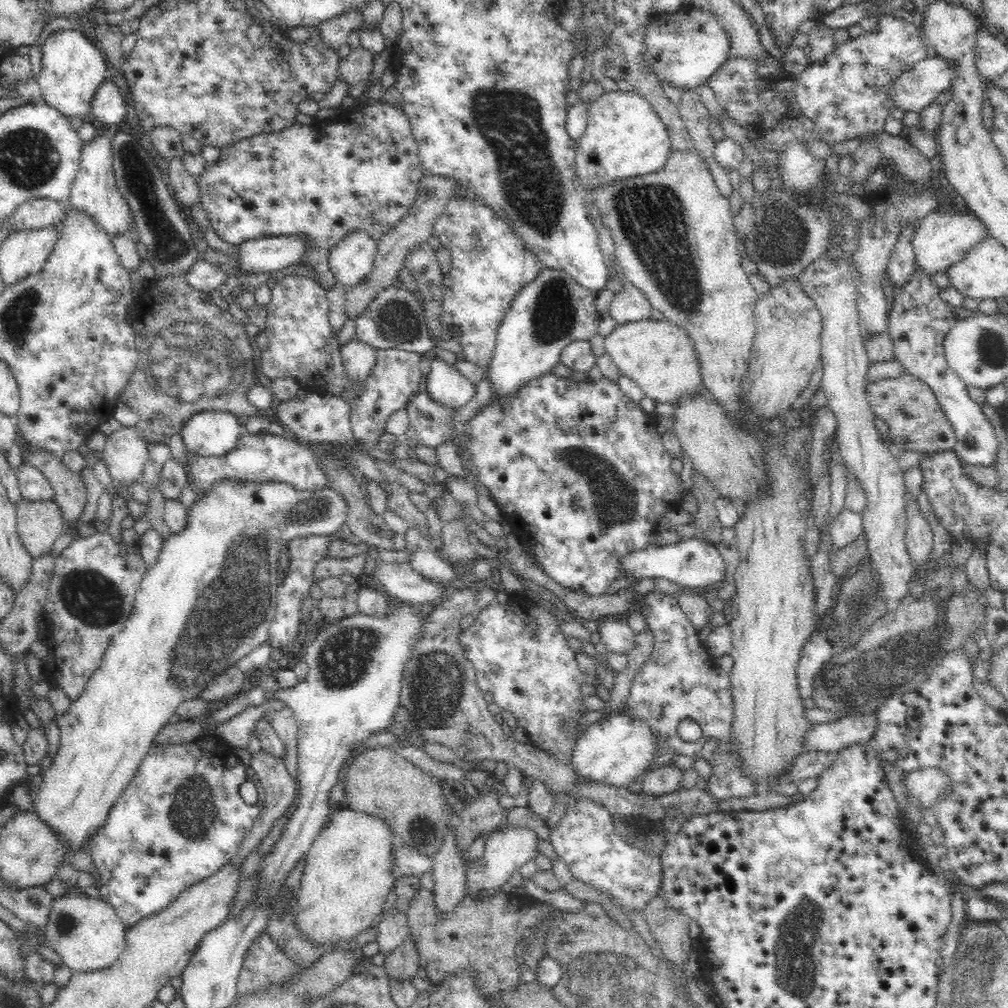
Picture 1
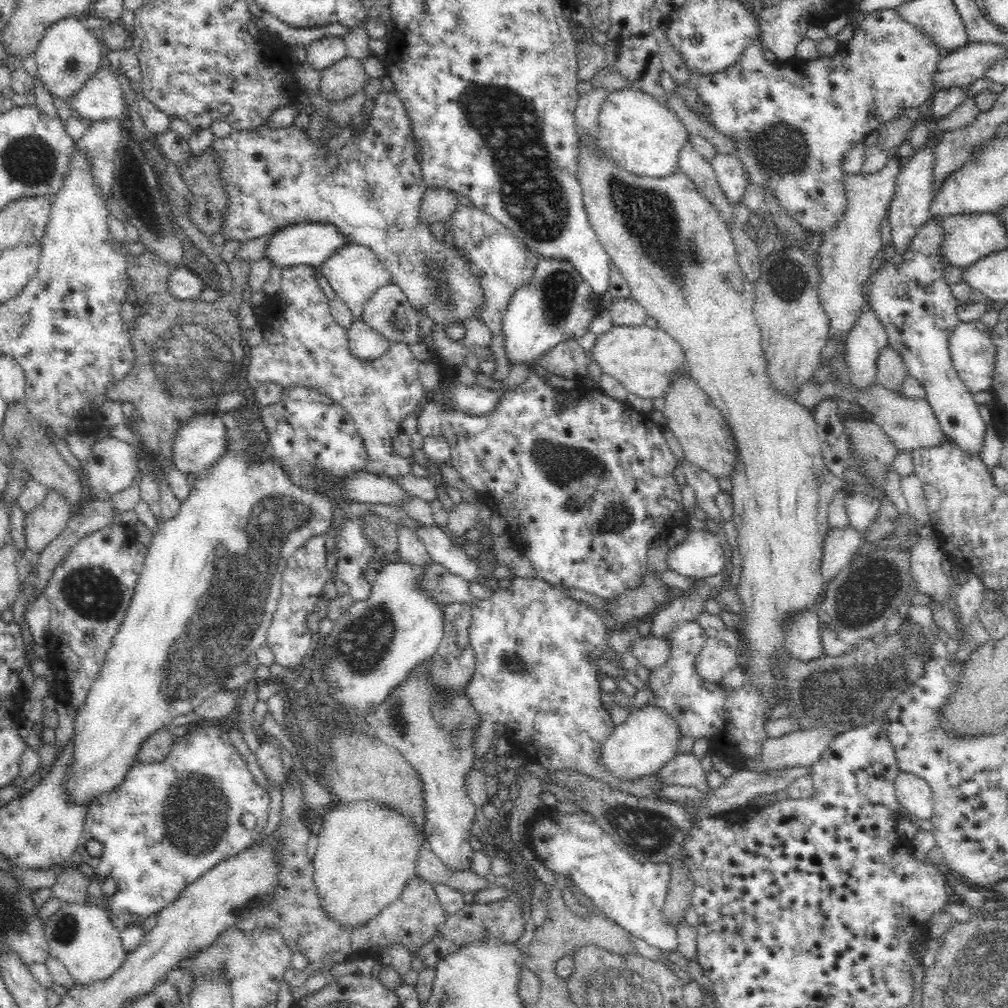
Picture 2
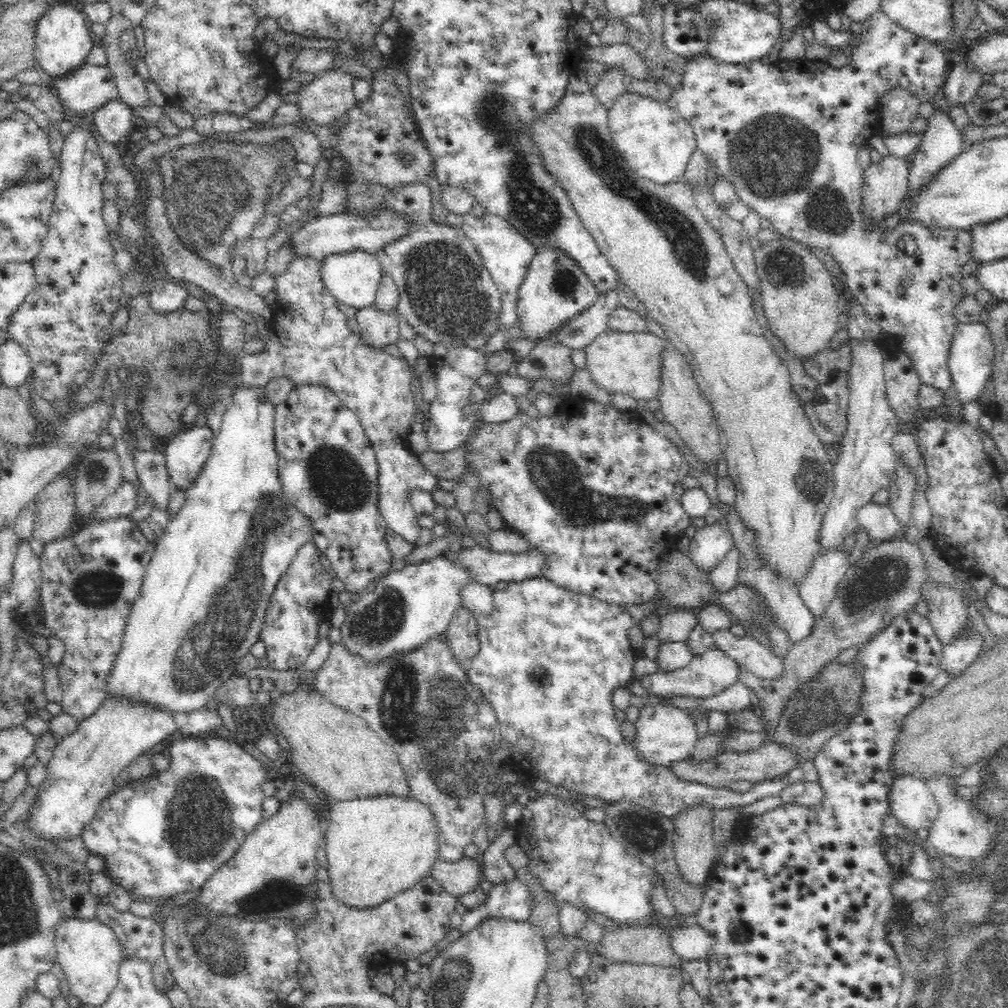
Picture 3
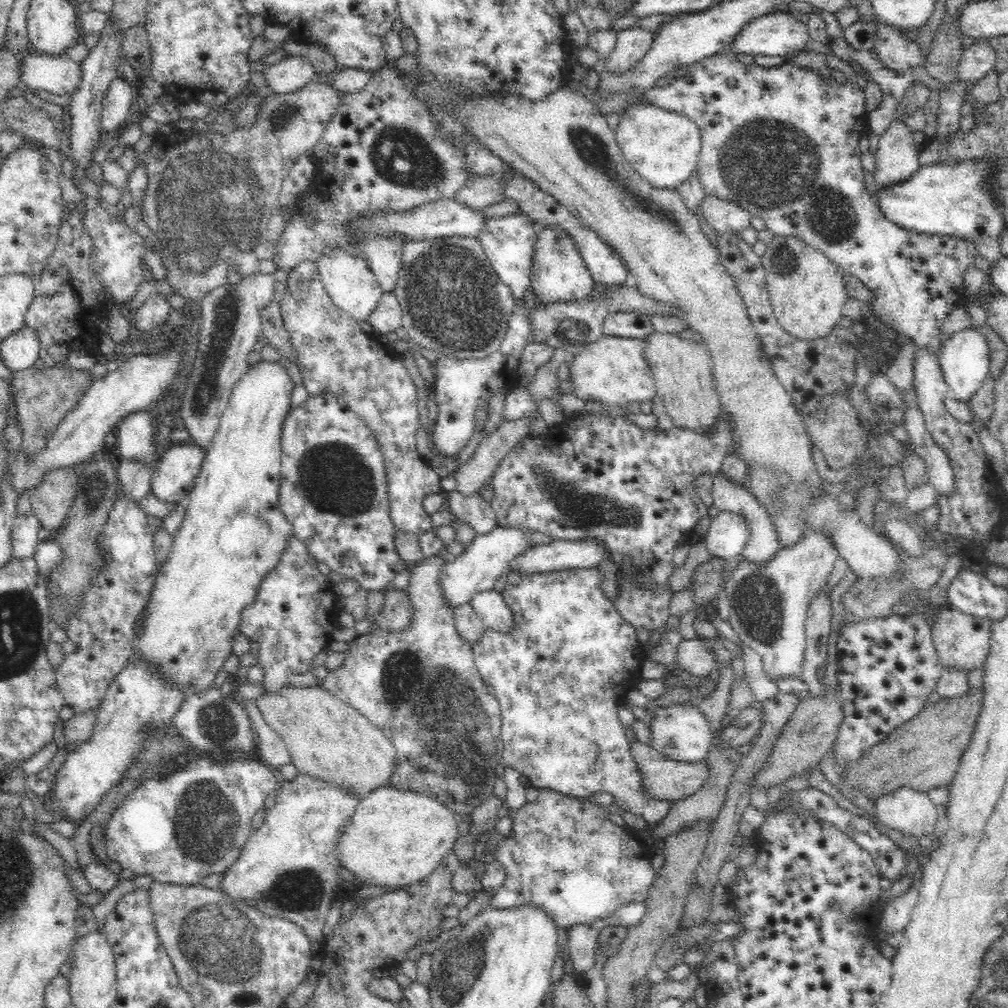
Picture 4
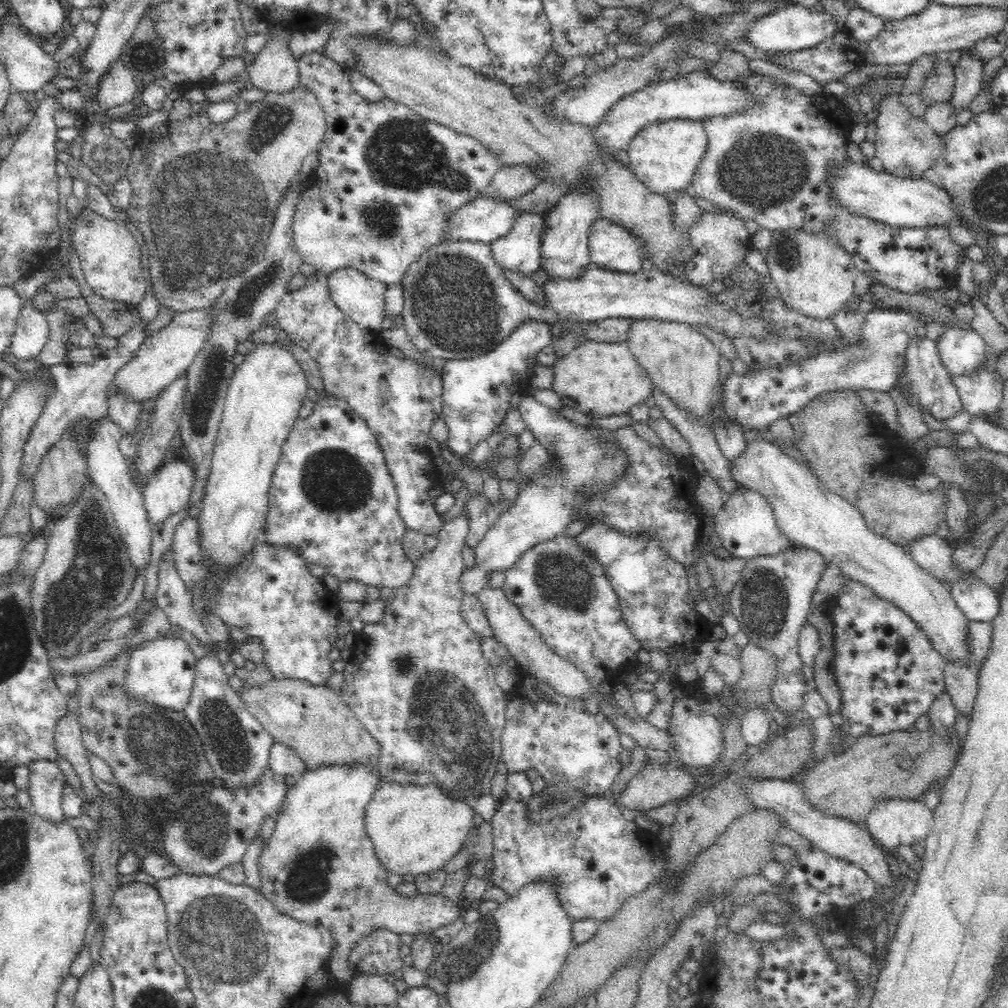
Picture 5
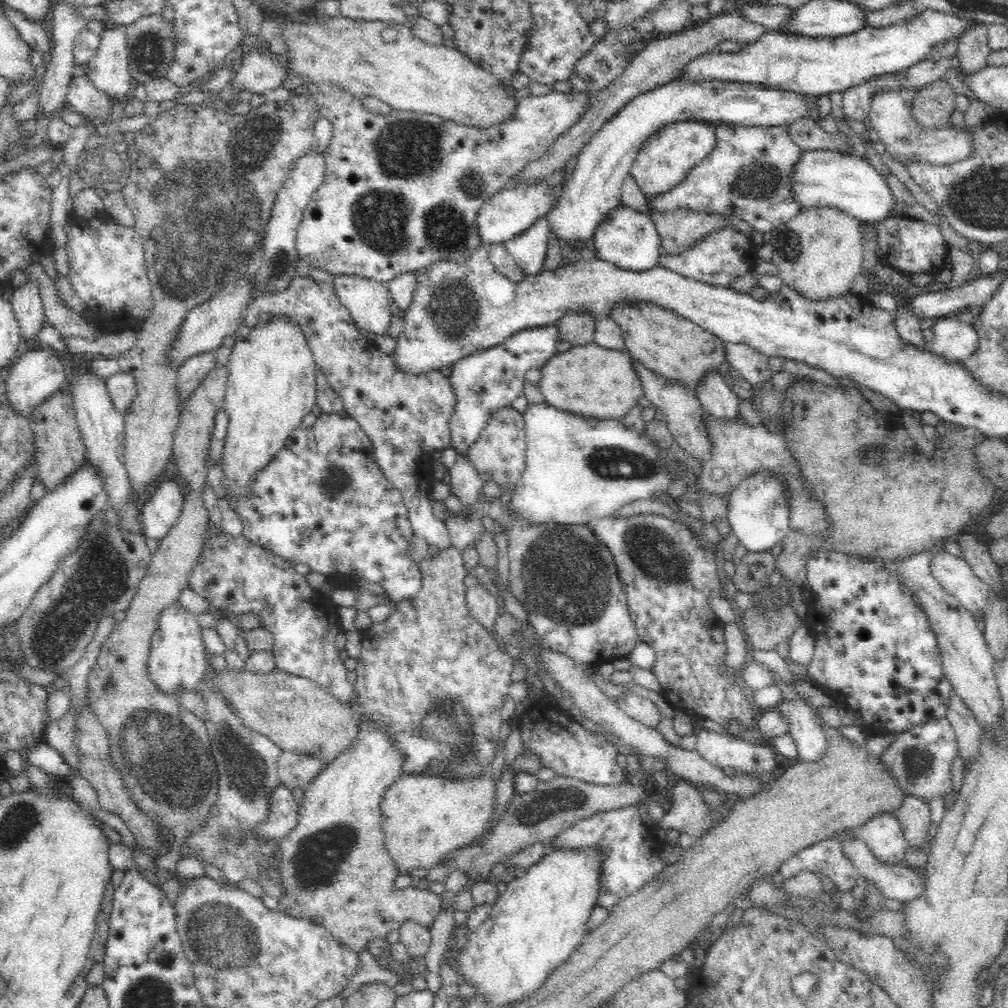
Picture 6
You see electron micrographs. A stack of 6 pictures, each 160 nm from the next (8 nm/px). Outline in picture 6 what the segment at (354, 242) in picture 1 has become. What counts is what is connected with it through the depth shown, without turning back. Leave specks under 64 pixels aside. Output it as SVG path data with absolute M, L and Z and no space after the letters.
M343 274L336 276L333 287L356 326L372 334L385 334L393 316L390 311L391 294L385 283Z

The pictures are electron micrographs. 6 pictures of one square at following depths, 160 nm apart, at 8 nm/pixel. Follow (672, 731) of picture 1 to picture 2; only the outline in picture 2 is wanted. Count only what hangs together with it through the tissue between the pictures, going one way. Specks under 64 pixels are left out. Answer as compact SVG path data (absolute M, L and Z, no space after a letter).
M695 620L676 624L664 638L670 646L667 661L650 669L648 680L642 684L642 688L650 692L650 702L647 704L667 714L675 722L681 738L707 740L710 748L720 748L733 766L743 764L747 768L748 764L763 756L763 745L767 740L764 732L767 704L750 684L728 689L724 682L709 682L698 673L696 656L702 651L707 638Z

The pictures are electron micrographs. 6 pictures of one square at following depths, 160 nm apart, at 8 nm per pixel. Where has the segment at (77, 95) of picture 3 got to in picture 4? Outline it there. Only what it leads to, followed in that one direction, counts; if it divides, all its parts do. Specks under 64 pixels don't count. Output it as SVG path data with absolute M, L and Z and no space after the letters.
M30 50L26 54L26 58L24 58L22 76L20 76L17 86L20 88L26 86L30 90L34 90L36 87L48 89L48 91L58 96L71 98L72 94L76 94L76 90L80 88L80 84L82 84L82 63L74 62L67 56L54 58L53 56Z

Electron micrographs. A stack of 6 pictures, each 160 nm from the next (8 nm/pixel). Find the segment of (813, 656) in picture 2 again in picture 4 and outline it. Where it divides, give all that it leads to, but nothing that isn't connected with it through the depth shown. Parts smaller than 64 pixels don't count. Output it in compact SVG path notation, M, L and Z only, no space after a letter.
M716 474L713 477L713 489L711 490L713 496L713 507L719 512L731 512L743 518L743 524L747 528L747 537L744 548L740 554L741 560L754 566L764 566L768 564L778 554L780 550L777 544L776 533L773 532L771 522L769 522L768 515L765 510L761 508L758 501L749 496L749 492L745 490L742 484L732 484L725 479L724 474Z

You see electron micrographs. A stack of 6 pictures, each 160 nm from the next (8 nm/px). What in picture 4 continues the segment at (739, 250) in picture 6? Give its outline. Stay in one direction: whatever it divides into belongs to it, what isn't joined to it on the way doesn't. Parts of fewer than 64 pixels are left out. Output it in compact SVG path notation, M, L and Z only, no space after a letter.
M707 195L701 203L701 207L706 224L716 232L730 229L742 233L748 226L752 225L750 222L752 213L731 200Z

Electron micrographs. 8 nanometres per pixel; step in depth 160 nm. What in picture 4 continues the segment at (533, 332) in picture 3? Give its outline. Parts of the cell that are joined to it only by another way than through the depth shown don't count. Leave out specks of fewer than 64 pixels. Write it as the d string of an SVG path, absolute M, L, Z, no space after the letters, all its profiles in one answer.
M542 228L538 231L528 283L532 294L536 296L536 305L550 308L558 302L586 300L592 294L594 284L592 276L582 261L582 256L573 245L573 240L565 232L554 228Z

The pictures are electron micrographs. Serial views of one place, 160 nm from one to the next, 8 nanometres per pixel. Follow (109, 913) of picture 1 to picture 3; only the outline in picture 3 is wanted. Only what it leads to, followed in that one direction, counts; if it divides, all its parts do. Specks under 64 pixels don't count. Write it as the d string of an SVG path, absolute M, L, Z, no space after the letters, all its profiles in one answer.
M95 916L92 918L62 917L56 925L53 941L56 964L63 970L71 994L81 1003L101 1005L119 983L123 954L116 933Z

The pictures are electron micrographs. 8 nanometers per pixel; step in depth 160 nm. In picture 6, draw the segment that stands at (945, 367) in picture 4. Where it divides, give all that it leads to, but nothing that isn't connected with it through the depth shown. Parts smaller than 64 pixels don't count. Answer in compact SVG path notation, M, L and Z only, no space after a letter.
M953 315L934 321L931 352L944 362L964 364L978 348L978 333L972 325L958 322Z

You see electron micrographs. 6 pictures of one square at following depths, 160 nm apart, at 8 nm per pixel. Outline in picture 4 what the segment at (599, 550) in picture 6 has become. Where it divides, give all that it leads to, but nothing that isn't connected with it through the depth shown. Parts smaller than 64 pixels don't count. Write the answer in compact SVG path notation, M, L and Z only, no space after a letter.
M569 569L562 572L550 572L550 574L516 574L510 572L507 575L507 583L501 591L501 597L512 613L512 628L508 632L486 630L482 639L471 646L473 651L473 661L476 664L478 675L482 678L484 685L488 687L492 696L497 698L501 708L502 739L504 749L499 762L504 767L515 768L521 775L528 776L531 786L537 789L552 789L556 792L571 797L589 797L594 793L608 792L612 796L614 804L621 806L623 811L631 812L644 818L646 824L651 828L660 824L670 808L674 806L674 799L663 799L652 795L646 785L642 786L642 773L638 769L638 763L634 760L630 744L624 728L618 719L617 710L624 701L626 693L636 688L636 682L640 680L641 666L644 661L644 648L637 640L636 628L629 624L618 611L612 601L602 596L597 589L597 569Z

